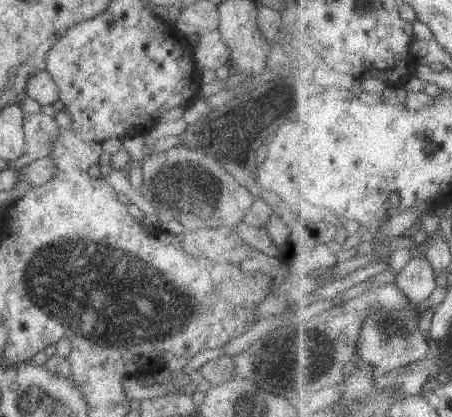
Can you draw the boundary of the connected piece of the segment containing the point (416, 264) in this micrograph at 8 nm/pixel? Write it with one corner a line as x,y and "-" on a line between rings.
425,256
411,258
397,274
396,286
410,298
413,309
418,309
420,302
424,302
436,290
436,273
432,262

